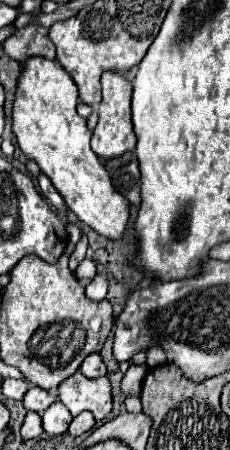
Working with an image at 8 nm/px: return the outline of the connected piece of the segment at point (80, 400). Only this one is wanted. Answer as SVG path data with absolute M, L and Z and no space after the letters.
M75 372L59 384L59 400L69 408L71 416L89 410L97 422L101 422L113 408L109 378L89 380L81 372Z

